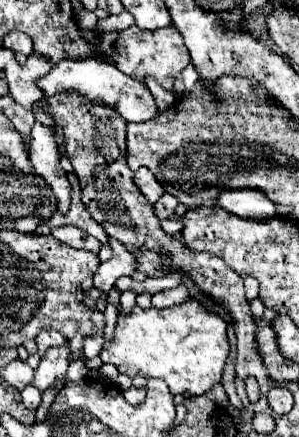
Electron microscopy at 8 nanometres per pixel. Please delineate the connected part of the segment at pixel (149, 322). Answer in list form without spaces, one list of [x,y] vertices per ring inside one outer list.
[[[187,299],[185,303],[173,305],[167,309],[157,309],[157,307],[141,309],[139,305],[135,305],[129,315],[121,313],[121,305],[117,305],[117,309],[119,309],[119,319],[115,325],[115,335],[99,355],[103,363],[115,365],[117,371],[127,377],[135,377],[135,375],[143,375],[147,379],[159,377],[169,385],[173,395],[185,393],[185,391],[191,391],[193,395],[203,395],[211,391],[215,383],[221,383],[225,359],[229,357],[227,321],[221,315],[217,315],[215,311],[209,311],[195,299]]]

